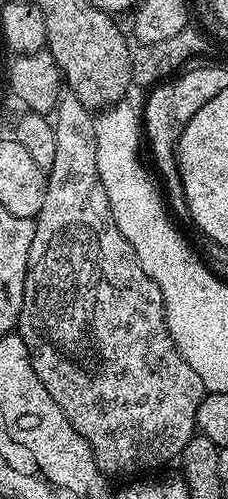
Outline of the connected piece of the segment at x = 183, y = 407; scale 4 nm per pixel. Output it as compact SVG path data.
M61 90L60 99L56 102L54 112L54 165L46 172L48 188L46 189L46 201L42 201L42 209L36 214L36 228L34 229L34 241L30 241L30 253L28 254L28 264L26 265L26 285L24 286L24 296L22 297L22 309L20 310L20 321L18 324L18 334L26 345L30 353L30 361L34 365L34 373L38 373L38 381L46 385L46 393L54 397L58 409L74 425L74 429L92 447L92 456L96 458L98 469L103 471L105 476L124 475L127 471L132 471L137 467L140 473L148 473L151 467L160 467L163 463L179 460L182 449L193 435L197 434L196 414L198 405L205 397L204 386L186 365L182 353L174 345L174 341L168 332L168 326L164 320L164 302L158 289L158 285L142 269L130 241L122 237L122 229L114 221L110 213L110 201L106 201L106 189L102 189L102 181L98 177L98 157L96 156L96 120L93 112L70 90Z

